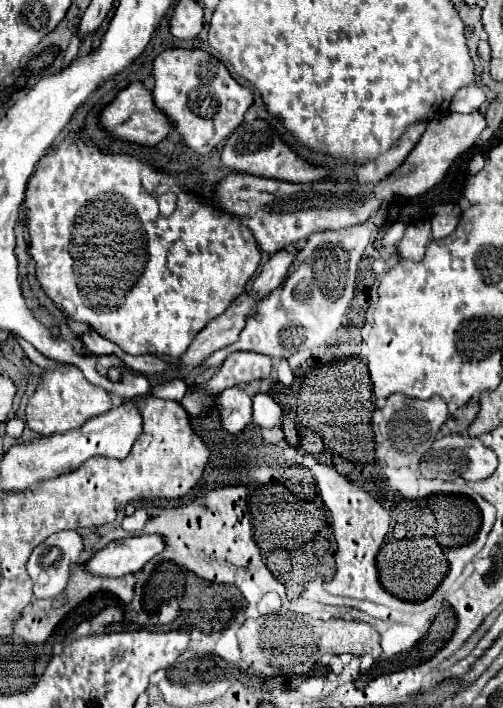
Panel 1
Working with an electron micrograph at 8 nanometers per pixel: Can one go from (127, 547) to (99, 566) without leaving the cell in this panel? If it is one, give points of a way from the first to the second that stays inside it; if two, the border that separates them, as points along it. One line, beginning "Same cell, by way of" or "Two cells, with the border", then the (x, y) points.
Same cell, by way of (113, 557)

